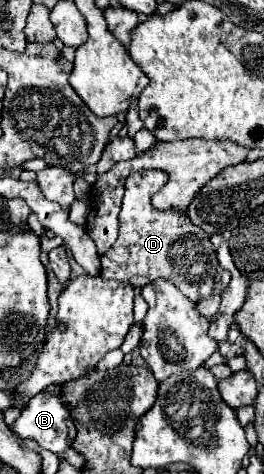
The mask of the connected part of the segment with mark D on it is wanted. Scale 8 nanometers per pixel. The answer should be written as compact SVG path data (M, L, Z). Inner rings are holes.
M138 170L126 180L126 194L120 212L120 234L118 240L100 256L100 276L128 282L136 288L146 286L158 278L172 280L176 288L198 302L214 292L214 276L218 270L216 250L210 244L210 236L190 224L186 214L166 210L158 212L150 206L150 196L166 184L166 174L156 170Z

